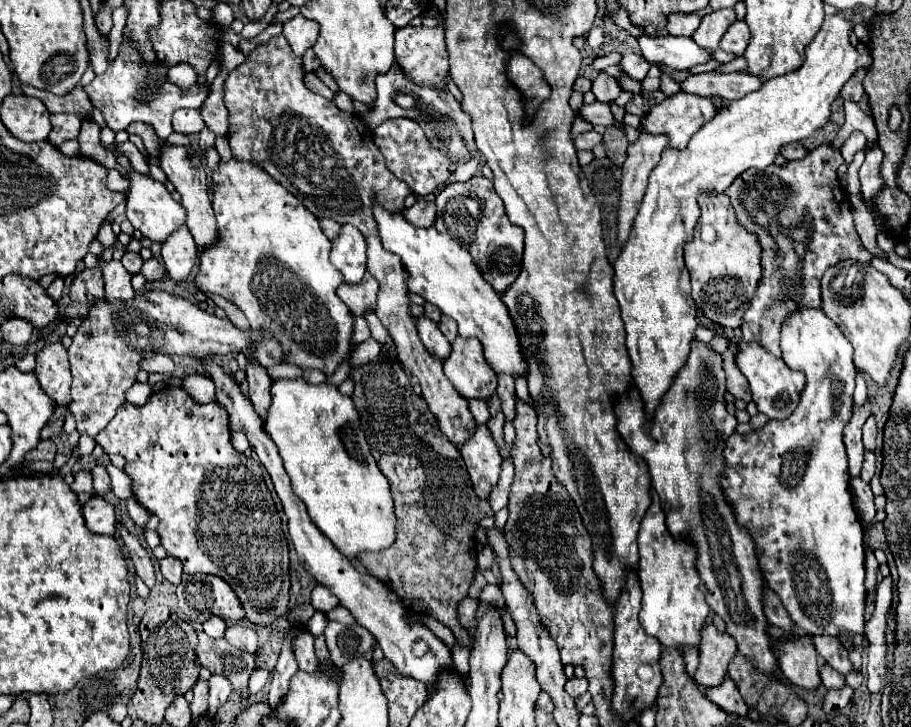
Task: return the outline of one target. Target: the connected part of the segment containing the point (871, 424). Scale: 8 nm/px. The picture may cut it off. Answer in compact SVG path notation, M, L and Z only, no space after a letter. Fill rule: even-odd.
M869 417L863 425L863 445L873 451L875 449L875 437L877 437L877 429L875 429L875 419Z

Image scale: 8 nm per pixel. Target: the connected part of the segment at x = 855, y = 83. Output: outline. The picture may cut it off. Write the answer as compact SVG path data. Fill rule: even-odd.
M855 71L853 77L851 77L851 79L845 83L845 87L841 89L839 97L841 97L843 101L855 101L855 103L859 103L861 95L865 93L865 91L863 91L863 85L861 85L863 77L865 77L865 71Z

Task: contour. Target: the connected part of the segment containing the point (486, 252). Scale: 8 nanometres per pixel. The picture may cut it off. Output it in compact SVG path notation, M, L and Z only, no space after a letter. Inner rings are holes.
M477 175L465 183L451 183L437 193L435 205L437 205L435 229L439 233L449 233L459 243L461 237L473 237L473 241L463 243L463 247L471 253L471 257L477 263L487 261L489 269L483 271L483 277L497 293L503 293L517 279L521 269L523 229L507 219L503 201L495 193L493 183L483 175Z

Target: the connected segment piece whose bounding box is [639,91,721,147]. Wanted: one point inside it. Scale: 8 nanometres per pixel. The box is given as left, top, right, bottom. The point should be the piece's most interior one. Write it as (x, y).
(678, 117)

